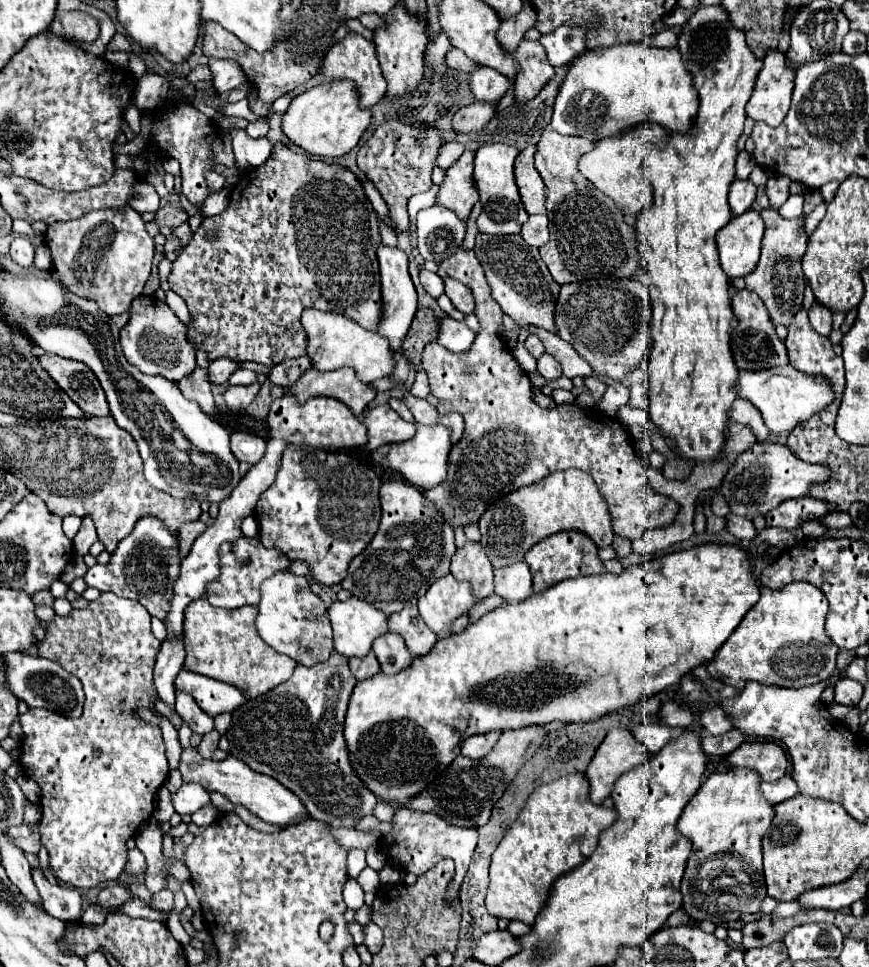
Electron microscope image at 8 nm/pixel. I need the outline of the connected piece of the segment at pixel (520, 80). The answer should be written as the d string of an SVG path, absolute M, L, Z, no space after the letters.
M528 39L518 45L514 61L520 67L518 77L514 81L514 101L530 101L554 77L554 67L548 63L542 45L538 41Z

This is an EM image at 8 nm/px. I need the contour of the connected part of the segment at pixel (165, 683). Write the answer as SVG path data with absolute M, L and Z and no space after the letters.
M164 639L156 655L154 685L160 699L170 707L174 707L174 679L182 665L184 665L184 641L178 639L178 643L166 643Z

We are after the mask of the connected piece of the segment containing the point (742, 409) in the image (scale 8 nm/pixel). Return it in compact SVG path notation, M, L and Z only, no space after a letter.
M736 399L728 411L728 419L732 423L740 423L746 425L754 431L754 437L758 443L764 443L770 435L768 427L762 423L762 415L760 411L754 411L754 405L746 403L746 399Z

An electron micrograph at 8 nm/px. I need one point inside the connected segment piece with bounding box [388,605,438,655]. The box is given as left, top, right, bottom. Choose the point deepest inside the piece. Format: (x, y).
(419, 639)

